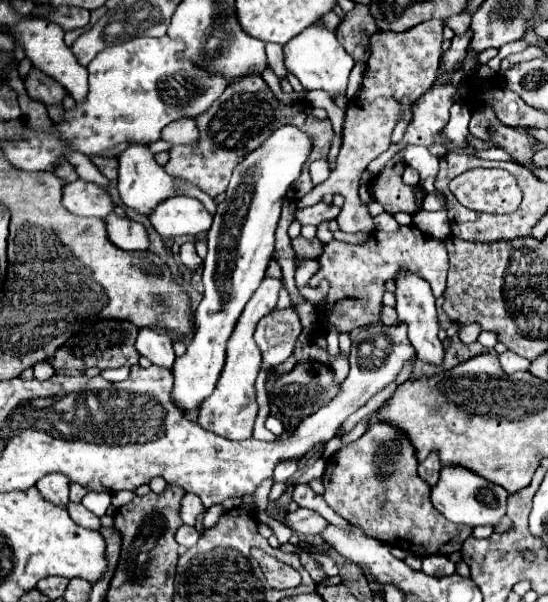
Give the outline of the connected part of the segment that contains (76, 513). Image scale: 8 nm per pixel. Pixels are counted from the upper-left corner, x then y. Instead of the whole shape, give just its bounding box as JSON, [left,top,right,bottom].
[68,503,100,529]

